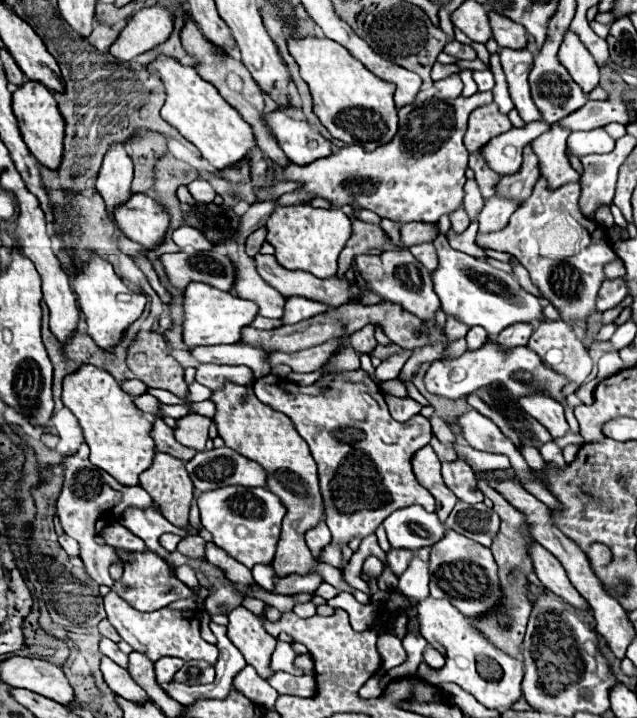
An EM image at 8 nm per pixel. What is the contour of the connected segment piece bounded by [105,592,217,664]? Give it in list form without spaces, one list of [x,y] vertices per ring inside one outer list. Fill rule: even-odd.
[[[109,592],[105,596],[105,610],[107,618],[113,624],[113,628],[119,632],[119,636],[133,646],[133,650],[145,654],[150,660],[157,660],[164,656],[174,656],[189,662],[189,660],[205,660],[209,664],[217,662],[217,646],[207,644],[201,634],[201,612],[199,610],[171,610],[163,608],[159,612],[137,612],[127,604],[121,596],[115,592]],[[165,640],[165,642],[159,642]]]

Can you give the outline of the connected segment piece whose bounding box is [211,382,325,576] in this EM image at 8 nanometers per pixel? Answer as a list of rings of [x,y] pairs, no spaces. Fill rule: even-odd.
[[[225,382],[219,390],[213,392],[211,400],[217,410],[213,422],[225,446],[261,464],[261,468],[269,474],[267,488],[275,496],[279,496],[279,500],[287,508],[279,544],[277,544],[277,554],[273,560],[275,572],[279,576],[311,572],[311,568],[315,568],[315,560],[311,556],[311,550],[305,544],[305,532],[325,520],[325,508],[319,492],[317,466],[307,448],[307,442],[299,438],[295,428],[291,428],[291,420],[287,420],[285,414],[259,402],[253,396],[253,392],[245,386]]]

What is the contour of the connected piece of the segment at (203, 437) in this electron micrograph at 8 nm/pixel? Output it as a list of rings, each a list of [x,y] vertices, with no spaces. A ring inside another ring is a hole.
[[[189,414],[189,416],[181,418],[181,420],[177,420],[175,438],[177,438],[183,446],[203,450],[203,448],[205,448],[205,442],[207,442],[209,424],[211,424],[211,420],[209,420],[209,418]]]

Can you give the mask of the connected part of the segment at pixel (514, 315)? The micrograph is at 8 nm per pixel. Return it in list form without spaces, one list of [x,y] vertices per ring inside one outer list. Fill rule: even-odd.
[[[441,216],[439,236],[433,240],[437,248],[437,256],[439,256],[439,268],[431,276],[435,284],[435,292],[439,292],[443,310],[449,316],[459,318],[467,326],[483,326],[493,338],[499,336],[499,332],[511,324],[517,324],[517,322],[531,324],[531,322],[545,320],[541,300],[529,294],[527,290],[523,290],[519,282],[515,280],[515,276],[501,272],[483,260],[477,260],[459,250],[453,250],[445,236],[449,228],[451,228],[449,216]]]

